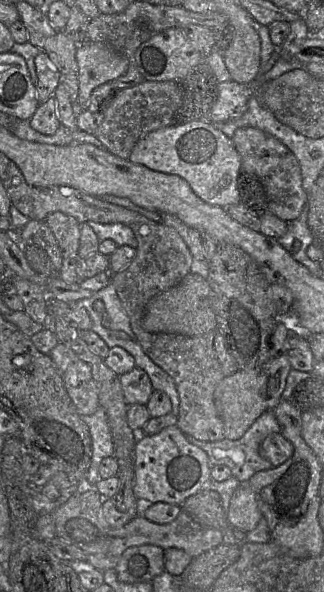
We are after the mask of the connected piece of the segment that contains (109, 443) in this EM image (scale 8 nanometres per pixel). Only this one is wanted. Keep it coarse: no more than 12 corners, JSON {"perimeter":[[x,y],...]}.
{"perimeter":[[102,407],[83,417],[93,446],[85,486],[100,479],[99,465],[113,456],[114,443]]}

